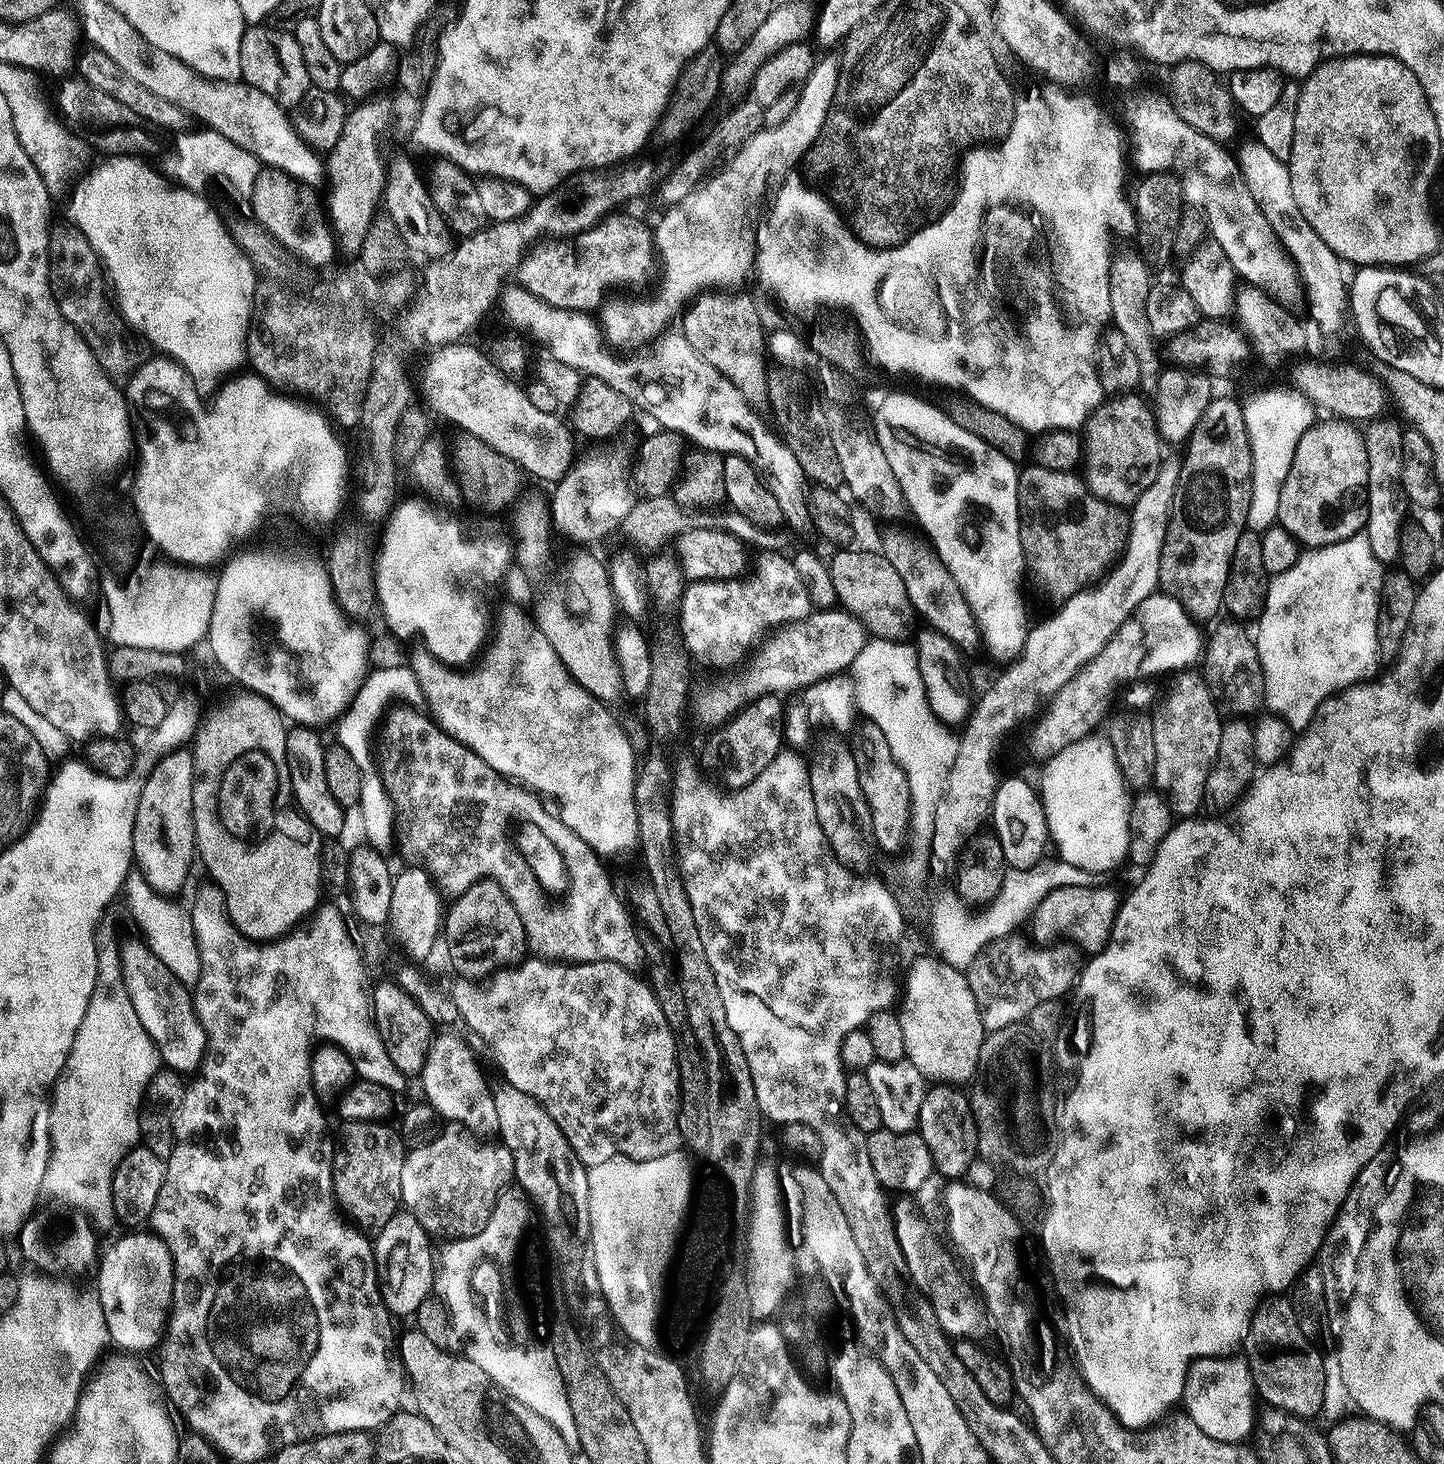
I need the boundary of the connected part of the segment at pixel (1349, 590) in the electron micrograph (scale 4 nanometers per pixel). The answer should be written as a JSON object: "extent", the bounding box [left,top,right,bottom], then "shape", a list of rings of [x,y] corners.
{"extent":[1254,534,1385,730],"shape":[[[1357,534],[1346,538],[1342,542],[1334,542],[1325,548],[1301,551],[1300,557],[1290,567],[1269,579],[1268,593],[1264,599],[1264,609],[1260,611],[1258,617],[1260,625],[1257,626],[1256,632],[1254,628],[1256,649],[1262,666],[1262,674],[1264,675],[1264,702],[1269,713],[1285,720],[1293,730],[1303,730],[1315,718],[1316,711],[1322,706],[1322,702],[1326,702],[1331,696],[1344,691],[1345,688],[1349,688],[1352,684],[1362,684],[1377,675],[1382,664],[1378,654],[1378,614],[1382,611],[1380,591],[1384,585],[1385,575],[1385,565],[1380,564],[1378,558],[1374,558],[1374,550],[1370,550],[1367,535]]]}

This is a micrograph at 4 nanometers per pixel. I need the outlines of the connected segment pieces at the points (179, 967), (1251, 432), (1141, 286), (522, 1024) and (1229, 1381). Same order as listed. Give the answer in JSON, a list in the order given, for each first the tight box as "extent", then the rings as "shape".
[{"extent":[123,870,200,986],"shape":[[[133,870],[124,879],[123,895],[128,895],[128,908],[140,926],[139,935],[145,944],[184,984],[194,986],[200,981],[200,946],[196,941],[192,914],[187,907],[184,908],[171,895],[157,891],[154,886],[139,872]]]},{"extent":[1242,388,1314,533],"shape":[[[1264,388],[1254,393],[1248,401],[1245,399],[1242,407],[1252,451],[1252,493],[1247,527],[1261,533],[1276,524],[1278,494],[1282,490],[1282,482],[1286,482],[1286,474],[1290,474],[1294,450],[1298,450],[1302,434],[1306,434],[1306,430],[1313,426],[1314,406],[1305,395],[1303,397],[1288,388]]]},{"extent":[1110,257,1162,390],"shape":[[[1141,257],[1138,258],[1126,258],[1122,261],[1119,259],[1113,265],[1110,280],[1111,323],[1115,331],[1122,334],[1127,349],[1134,350],[1134,358],[1138,358],[1140,388],[1152,390],[1160,377],[1162,363],[1160,364],[1160,356],[1156,353],[1155,337],[1146,320],[1146,299],[1149,298],[1152,278],[1147,268],[1149,265]]]},{"extent":[450,958,682,1166],"shape":[[[528,958],[523,962],[492,973],[484,979],[456,978],[452,984],[452,996],[450,992],[450,1004],[460,1011],[460,1016],[492,1047],[492,1056],[496,1059],[498,1067],[504,1071],[504,1076],[509,1085],[535,1098],[543,1108],[548,1111],[550,1118],[558,1124],[562,1134],[567,1138],[568,1145],[572,1147],[572,1154],[585,1166],[596,1162],[602,1162],[609,1151],[604,1136],[613,1144],[612,1148],[617,1153],[628,1155],[630,1159],[646,1160],[661,1158],[664,1154],[679,1149],[682,1137],[679,1132],[679,1070],[676,1061],[676,1034],[667,1025],[666,1017],[658,1004],[658,999],[652,992],[652,988],[643,975],[637,973],[626,965],[610,960],[595,960],[585,964],[573,964],[571,962],[553,962],[547,958]]]},{"extent":[1182,1354,1258,1443],"shape":[[[1236,1354],[1202,1356],[1193,1360],[1188,1368],[1182,1406],[1194,1424],[1210,1438],[1215,1441],[1241,1443],[1256,1426],[1254,1408],[1258,1405],[1257,1392],[1252,1368],[1245,1357],[1238,1358]]]}]

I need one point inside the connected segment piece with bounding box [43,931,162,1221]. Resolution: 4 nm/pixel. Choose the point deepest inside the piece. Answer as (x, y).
(96, 1106)

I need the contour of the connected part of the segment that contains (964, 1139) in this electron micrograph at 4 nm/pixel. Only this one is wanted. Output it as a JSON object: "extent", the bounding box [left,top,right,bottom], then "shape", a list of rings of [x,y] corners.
{"extent":[918,1082,978,1182],"shape":[[[936,1082],[925,1091],[922,1098],[922,1110],[920,1111],[920,1123],[918,1131],[922,1142],[926,1142],[926,1150],[930,1150],[933,1169],[940,1172],[948,1182],[956,1182],[972,1168],[972,1163],[977,1163],[978,1153],[976,1151],[976,1123],[972,1117],[972,1107],[968,1104],[968,1097],[959,1087],[953,1086],[947,1082]]]}

